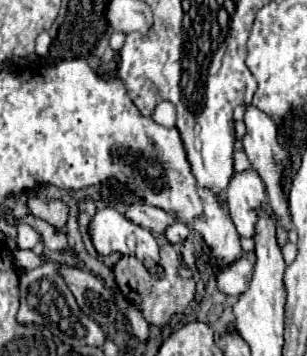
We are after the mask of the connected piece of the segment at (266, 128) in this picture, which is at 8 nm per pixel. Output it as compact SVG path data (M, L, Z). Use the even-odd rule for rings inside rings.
M248 105L246 107L246 117L244 123L248 127L246 135L242 137L244 143L244 151L252 163L252 167L256 169L256 173L260 173L260 179L266 185L266 193L268 193L268 203L272 209L272 215L276 217L276 239L278 245L284 247L288 241L288 227L290 227L290 213L288 213L288 201L282 189L282 175L288 167L288 151L278 143L278 133L276 133L276 125L270 117L266 117L262 111L258 111L256 107Z

